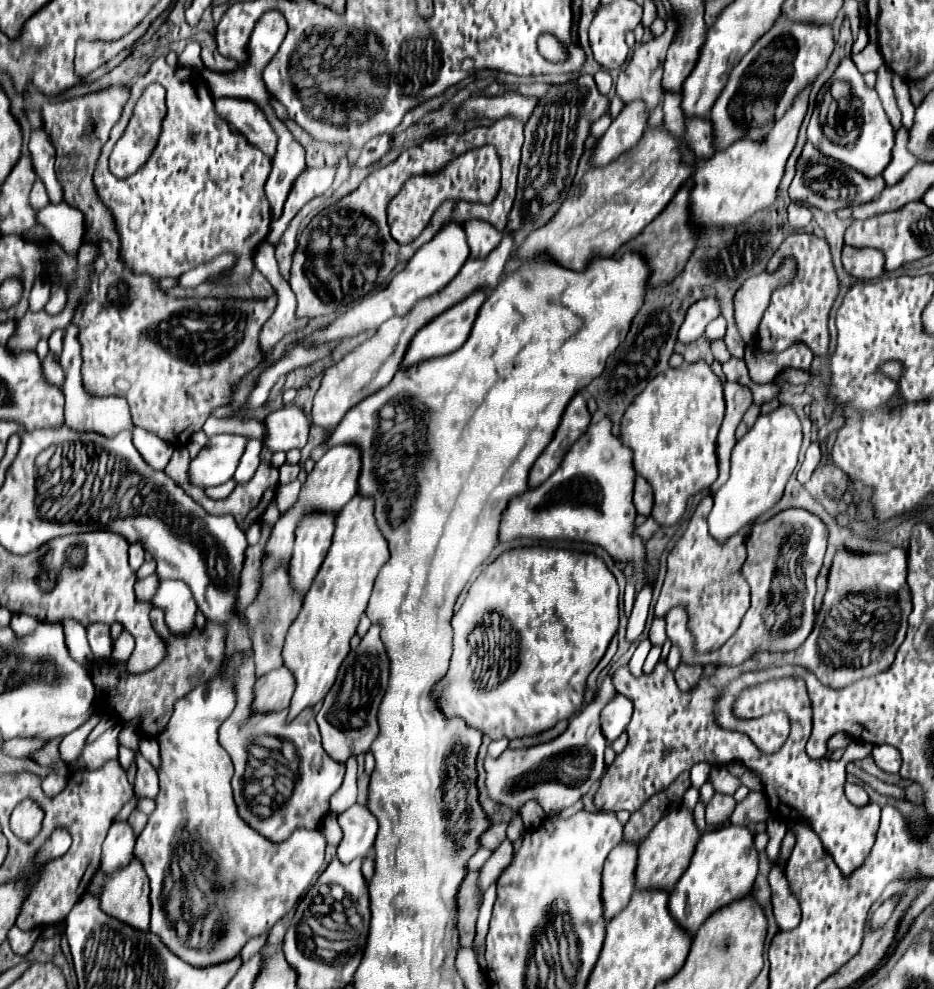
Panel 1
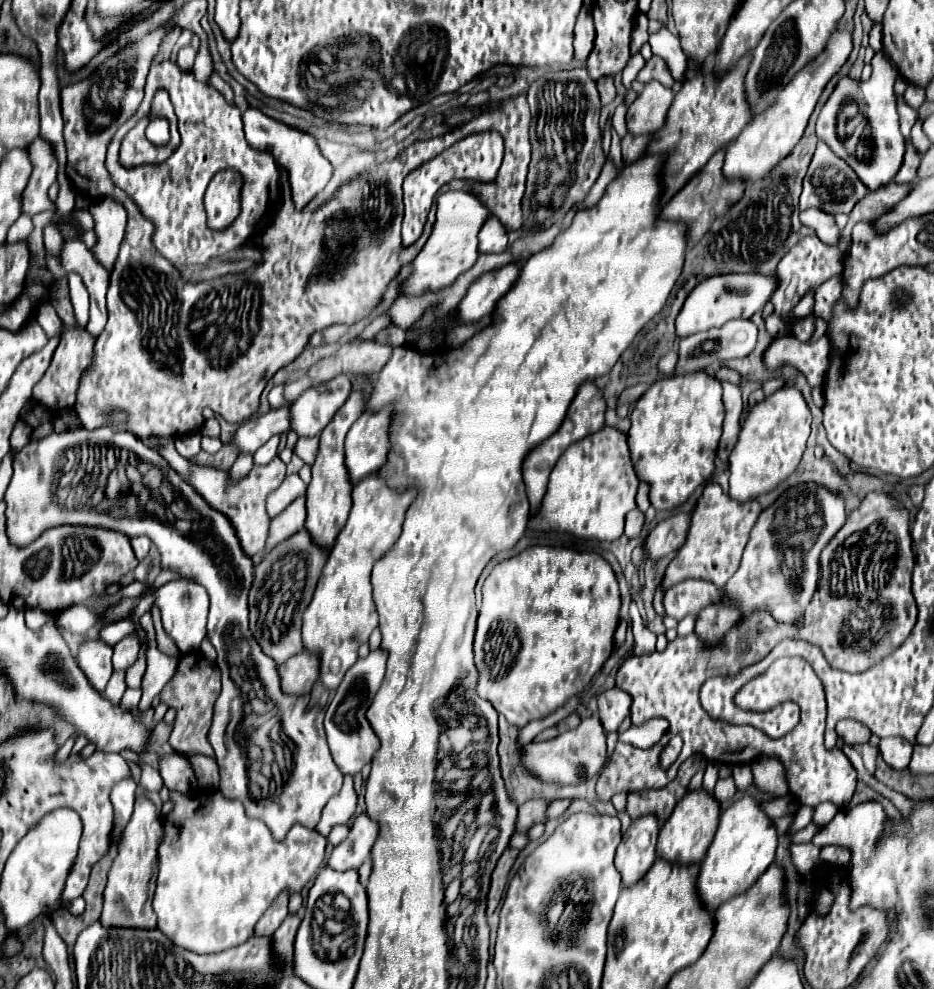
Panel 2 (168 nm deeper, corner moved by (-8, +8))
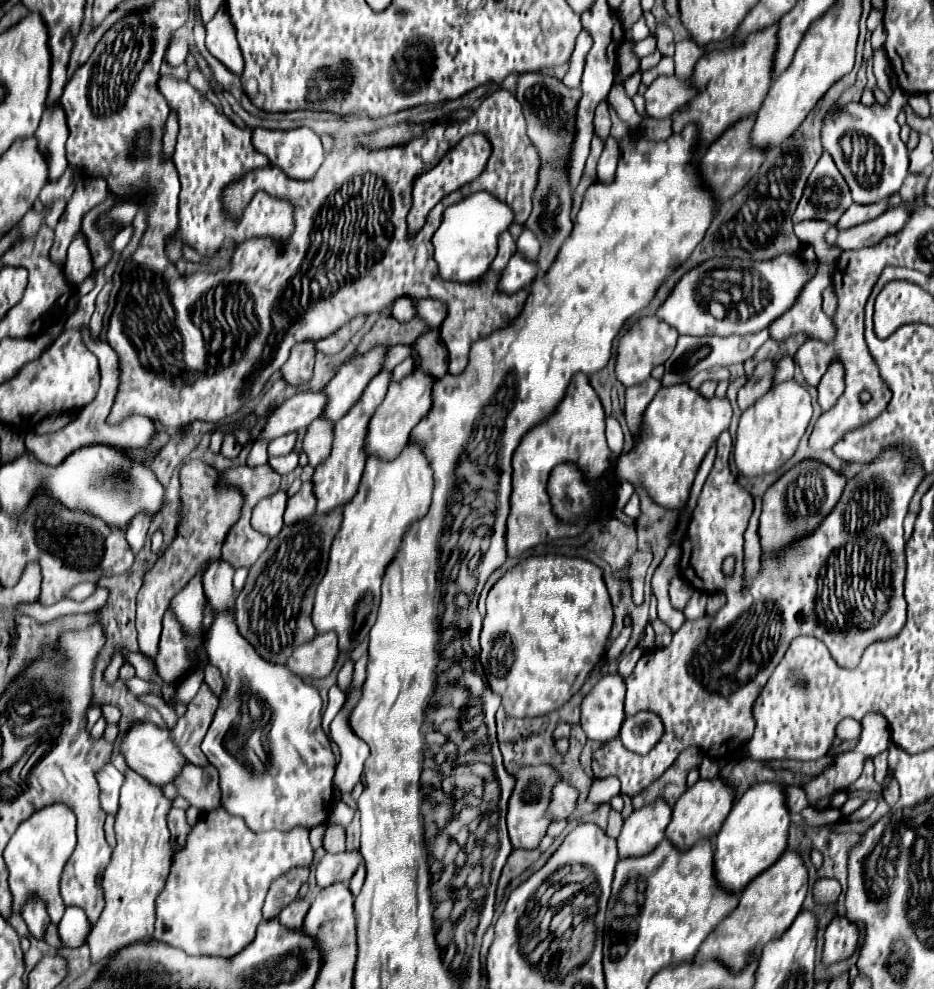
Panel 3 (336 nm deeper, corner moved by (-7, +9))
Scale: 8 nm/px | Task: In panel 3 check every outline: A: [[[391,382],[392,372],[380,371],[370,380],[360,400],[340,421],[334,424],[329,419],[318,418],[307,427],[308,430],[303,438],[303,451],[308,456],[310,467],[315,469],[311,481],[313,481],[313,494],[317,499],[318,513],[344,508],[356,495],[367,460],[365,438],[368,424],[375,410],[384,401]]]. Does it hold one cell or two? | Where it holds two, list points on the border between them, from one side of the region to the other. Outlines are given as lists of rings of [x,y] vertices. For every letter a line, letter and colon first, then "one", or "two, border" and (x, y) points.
A: two, border (335, 424), (331, 449), (315, 469)

